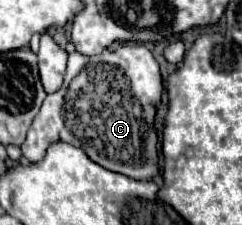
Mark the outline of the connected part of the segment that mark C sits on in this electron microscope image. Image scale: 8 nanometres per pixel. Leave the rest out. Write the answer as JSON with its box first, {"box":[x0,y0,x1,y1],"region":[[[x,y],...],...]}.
{"box":[22,42,162,180],"region":[[[126,42],[94,58],[72,52],[64,84],[58,92],[46,96],[22,144],[22,154],[28,162],[40,162],[48,146],[66,142],[82,148],[92,162],[106,170],[134,180],[150,180],[158,174],[158,132],[154,118],[160,98],[162,74],[146,46]]]}

